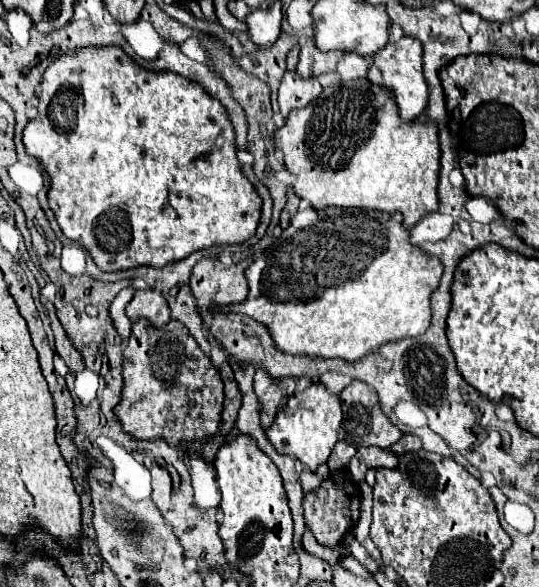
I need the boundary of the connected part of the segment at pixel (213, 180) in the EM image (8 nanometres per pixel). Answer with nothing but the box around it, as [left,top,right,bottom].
[24,45,262,271]

